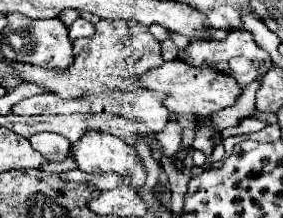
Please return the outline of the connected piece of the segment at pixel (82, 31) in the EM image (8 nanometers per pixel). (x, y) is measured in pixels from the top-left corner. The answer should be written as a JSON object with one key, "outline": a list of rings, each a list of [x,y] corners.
{"outline":[[[81,17],[77,21],[73,21],[67,29],[69,29],[69,37],[71,39],[79,39],[79,37],[87,37],[87,35],[95,33],[95,25],[85,21],[85,19],[81,19]]]}

